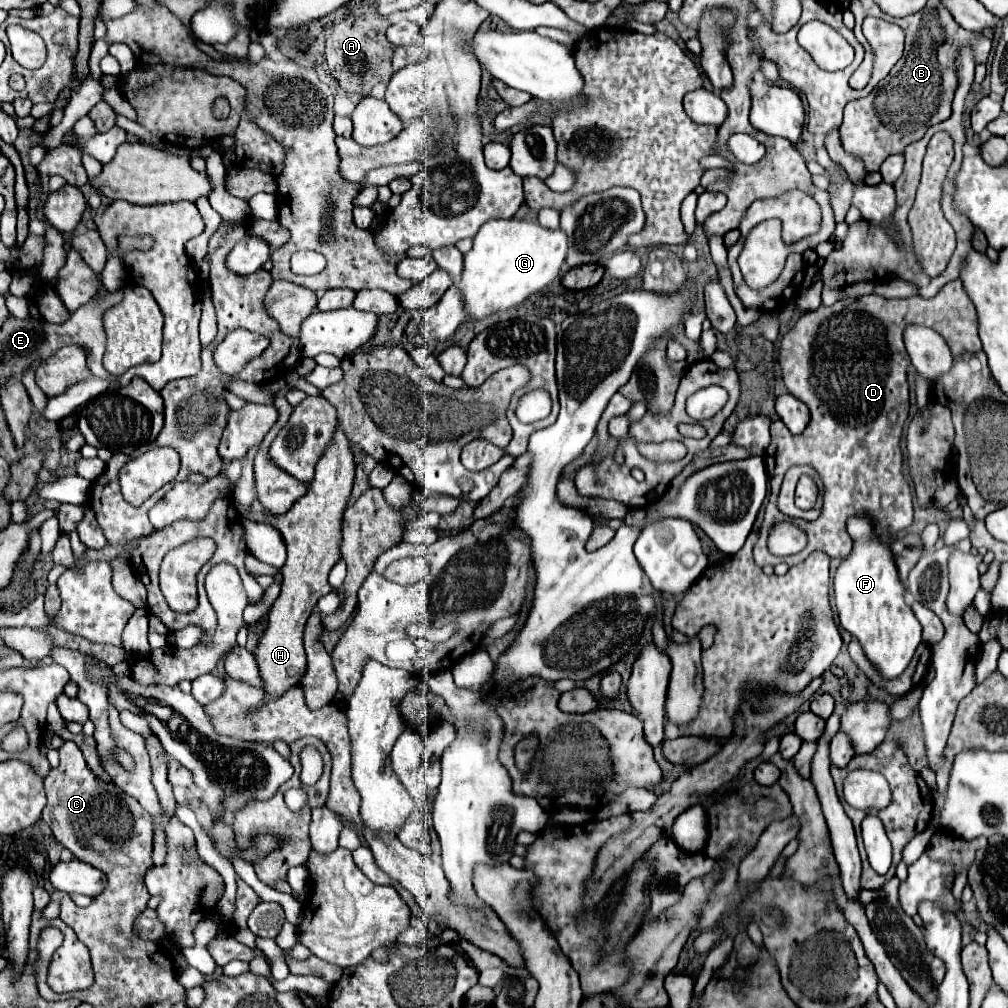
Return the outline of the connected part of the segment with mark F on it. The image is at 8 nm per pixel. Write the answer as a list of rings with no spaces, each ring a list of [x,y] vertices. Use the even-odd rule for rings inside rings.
[[[853,516],[847,522],[847,532],[851,534],[855,548],[851,552],[851,556],[847,556],[841,566],[835,572],[833,578],[833,586],[835,586],[835,606],[837,606],[837,614],[839,614],[839,622],[841,626],[859,640],[867,660],[877,668],[877,672],[883,678],[897,678],[903,674],[903,670],[909,666],[915,648],[921,644],[921,624],[915,618],[913,610],[903,602],[903,584],[899,582],[897,576],[897,568],[893,562],[893,554],[889,550],[889,546],[885,546],[873,532],[873,524],[869,518],[865,516]]]

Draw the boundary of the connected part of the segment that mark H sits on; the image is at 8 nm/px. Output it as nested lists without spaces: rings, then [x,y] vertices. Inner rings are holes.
[[[337,426],[333,442],[327,446],[315,466],[315,478],[313,482],[309,482],[307,494],[301,496],[287,514],[267,520],[283,534],[283,540],[287,544],[287,562],[281,568],[281,594],[269,610],[269,626],[255,650],[261,678],[265,680],[265,692],[269,696],[283,694],[285,690],[289,690],[289,686],[299,684],[305,676],[307,656],[303,648],[303,630],[307,618],[317,606],[317,600],[333,590],[327,582],[327,576],[341,558],[341,522],[351,498],[353,480],[355,454],[351,450],[351,440],[343,432],[343,428]]]

